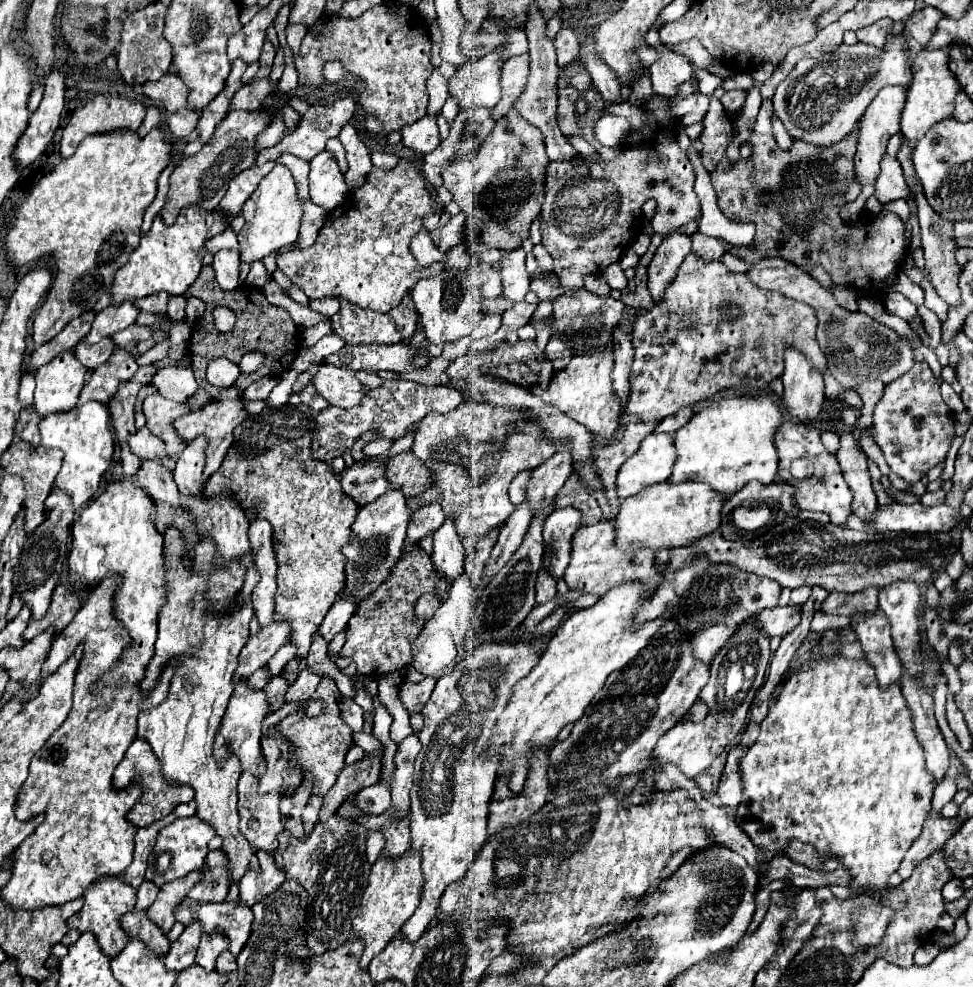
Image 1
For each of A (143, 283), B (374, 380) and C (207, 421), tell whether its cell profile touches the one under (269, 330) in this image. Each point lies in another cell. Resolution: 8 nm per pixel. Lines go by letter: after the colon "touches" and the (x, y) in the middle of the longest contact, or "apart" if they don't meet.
A: touches (194, 281)
B: apart
C: touches (227, 397)

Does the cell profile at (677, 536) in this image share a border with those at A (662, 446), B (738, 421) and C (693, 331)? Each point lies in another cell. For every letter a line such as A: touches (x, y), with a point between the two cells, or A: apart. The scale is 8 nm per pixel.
A: touches (644, 487)
B: touches (700, 481)
C: touches (618, 509)

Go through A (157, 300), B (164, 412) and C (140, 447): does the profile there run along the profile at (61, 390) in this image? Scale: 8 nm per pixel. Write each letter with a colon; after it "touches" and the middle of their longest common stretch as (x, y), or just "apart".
A: apart
B: apart
C: apart

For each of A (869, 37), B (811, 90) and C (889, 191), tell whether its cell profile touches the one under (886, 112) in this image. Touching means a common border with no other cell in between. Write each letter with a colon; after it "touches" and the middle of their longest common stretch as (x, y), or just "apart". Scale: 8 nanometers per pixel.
A: apart
B: touches (877, 94)
C: touches (879, 169)

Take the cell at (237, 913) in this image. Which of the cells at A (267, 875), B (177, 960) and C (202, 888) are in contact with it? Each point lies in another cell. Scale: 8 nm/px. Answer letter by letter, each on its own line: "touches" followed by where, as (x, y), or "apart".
A: touches (244, 903)
B: touches (196, 920)
C: touches (205, 901)

